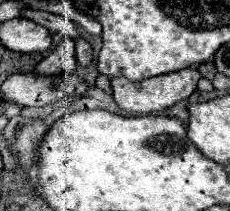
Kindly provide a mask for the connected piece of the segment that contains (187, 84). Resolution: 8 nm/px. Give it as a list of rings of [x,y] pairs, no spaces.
[[[188,67],[176,73],[158,75],[158,77],[144,79],[144,81],[128,81],[126,77],[114,77],[110,85],[112,85],[112,97],[120,109],[132,115],[154,115],[154,113],[162,113],[170,109],[172,105],[188,99],[196,91],[198,79],[200,79],[198,71],[194,67]]]

